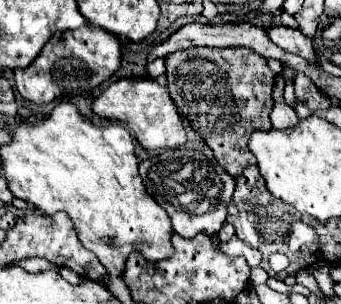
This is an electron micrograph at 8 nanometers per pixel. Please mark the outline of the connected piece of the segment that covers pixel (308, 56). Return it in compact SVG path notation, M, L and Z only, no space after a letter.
M273 25L269 31L267 31L269 39L273 43L277 43L283 51L289 51L289 53L295 53L295 55L301 55L305 57L305 61L309 63L317 63L317 57L315 57L315 51L313 51L313 43L297 29L291 29L291 27L283 27L283 25Z

